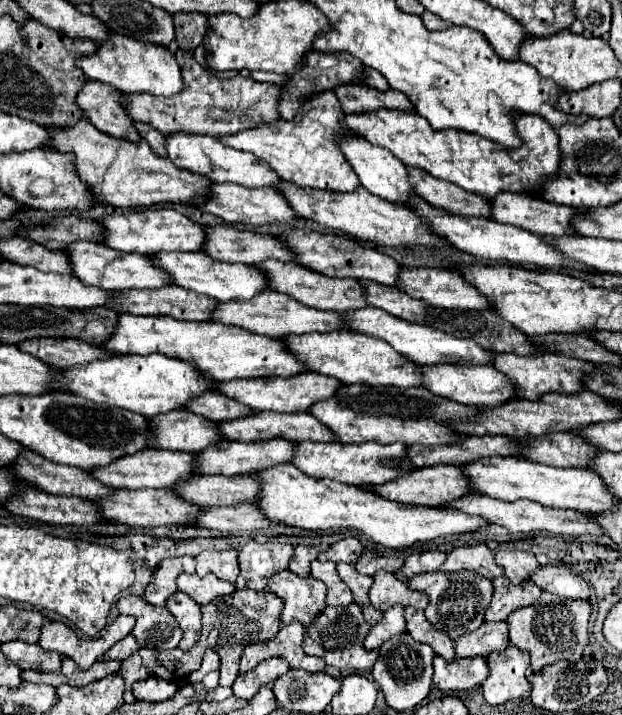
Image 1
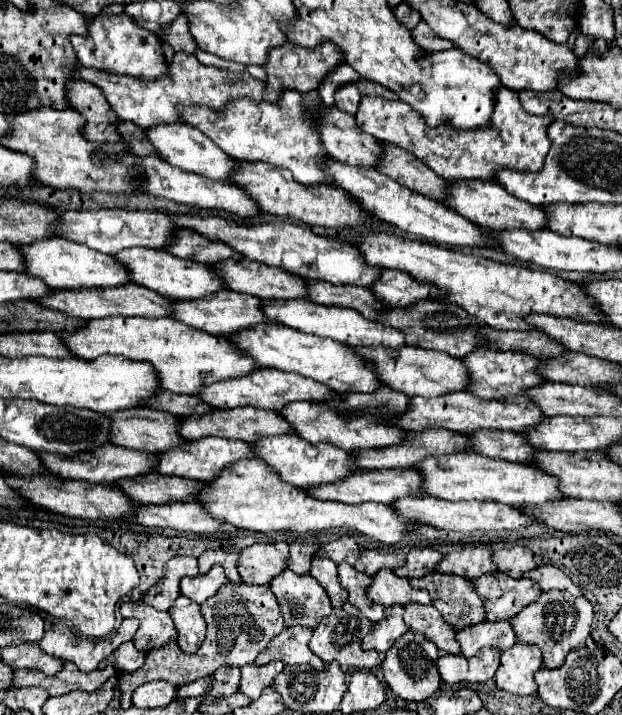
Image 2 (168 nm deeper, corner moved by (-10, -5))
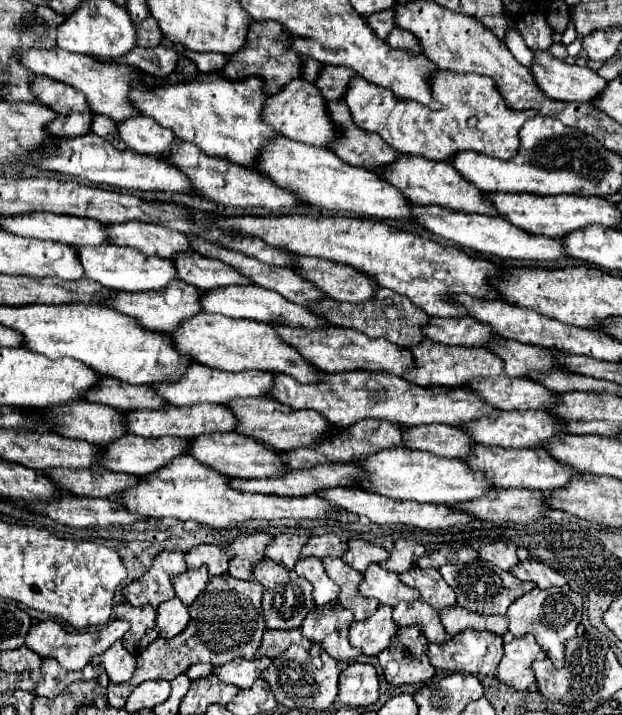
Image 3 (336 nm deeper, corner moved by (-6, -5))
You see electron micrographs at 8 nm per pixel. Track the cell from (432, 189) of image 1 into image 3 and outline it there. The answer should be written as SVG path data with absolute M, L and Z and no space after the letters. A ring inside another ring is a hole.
M326 101L326 105L332 121L344 129L344 137L332 145L332 153L336 153L342 161L348 161L356 167L378 169L400 157L400 153L384 143L376 133L356 129L356 123L352 121L352 115L344 101Z

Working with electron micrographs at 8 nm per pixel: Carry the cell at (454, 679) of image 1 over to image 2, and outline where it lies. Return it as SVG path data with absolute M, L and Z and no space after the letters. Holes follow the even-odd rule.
M480 649L474 657L442 655L438 659L440 677L448 685L456 683L486 683L494 677L500 665L500 649Z

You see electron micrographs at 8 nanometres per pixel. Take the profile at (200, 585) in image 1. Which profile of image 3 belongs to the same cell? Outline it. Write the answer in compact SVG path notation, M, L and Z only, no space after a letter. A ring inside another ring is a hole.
M206 567L188 569L186 573L176 575L176 577L172 579L176 597L178 597L184 605L192 605L192 601L194 601L194 599L200 595L200 591L206 587L208 579L210 579L210 575L208 575L208 569L206 569Z

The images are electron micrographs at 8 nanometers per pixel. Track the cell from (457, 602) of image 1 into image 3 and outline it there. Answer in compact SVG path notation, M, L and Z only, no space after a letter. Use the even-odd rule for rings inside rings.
M412 567L412 569L408 569L408 573L400 575L400 581L416 587L420 591L420 599L438 611L444 607L456 605L456 595L446 585L446 581L440 577L438 569Z

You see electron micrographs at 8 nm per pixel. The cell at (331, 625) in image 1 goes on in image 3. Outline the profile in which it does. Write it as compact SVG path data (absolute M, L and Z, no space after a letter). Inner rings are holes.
M338 603L316 605L308 617L304 617L300 629L302 635L310 641L318 641L322 649L338 661L356 661L360 649L354 649L348 643L348 627L354 621L352 611L344 609Z

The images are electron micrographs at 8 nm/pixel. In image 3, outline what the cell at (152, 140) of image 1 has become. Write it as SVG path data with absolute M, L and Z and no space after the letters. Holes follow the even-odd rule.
M94 115L94 119L92 119L92 133L96 133L98 137L104 137L106 141L110 141L116 149L124 149L126 147L122 143L122 139L118 137L114 121L110 117L106 117L106 115Z

